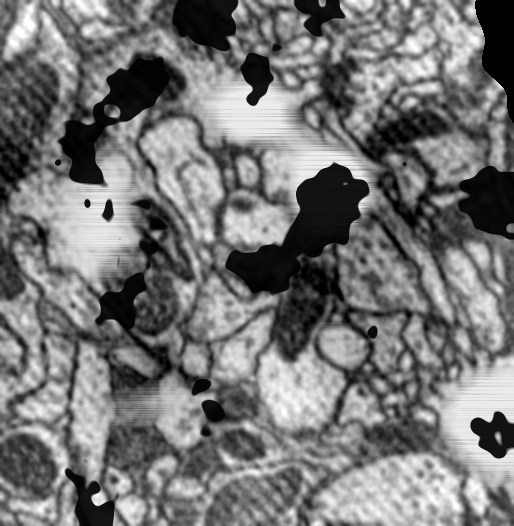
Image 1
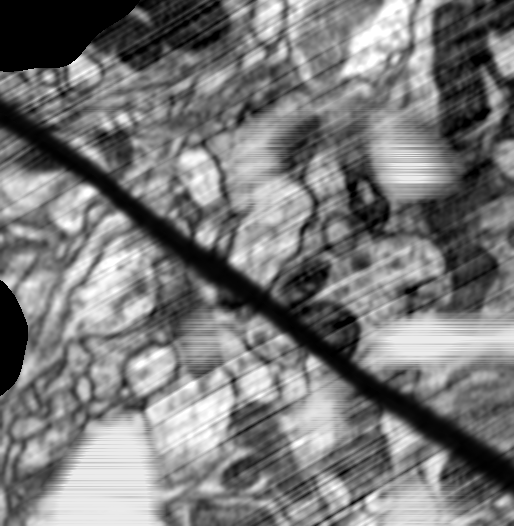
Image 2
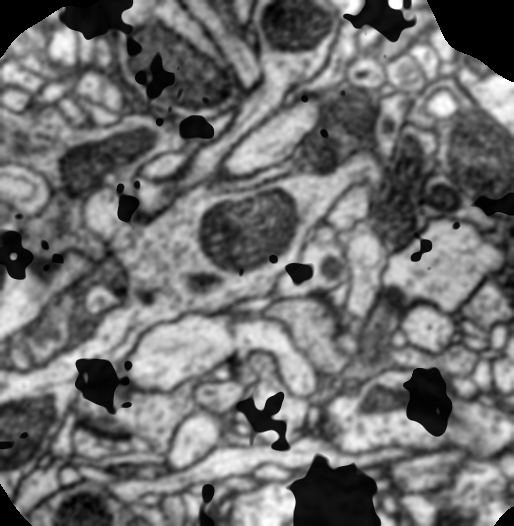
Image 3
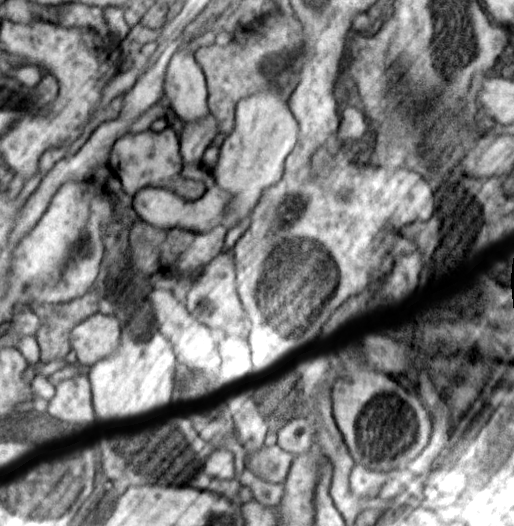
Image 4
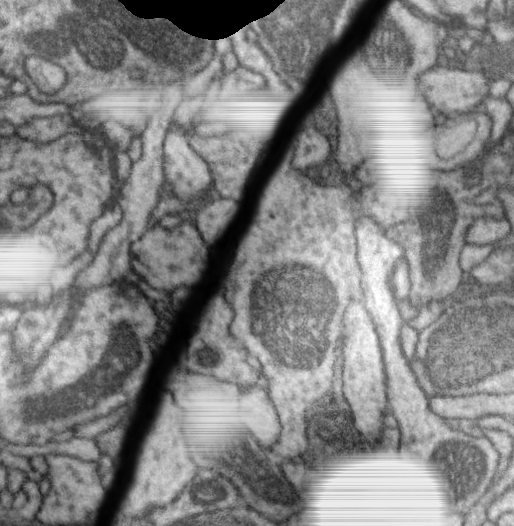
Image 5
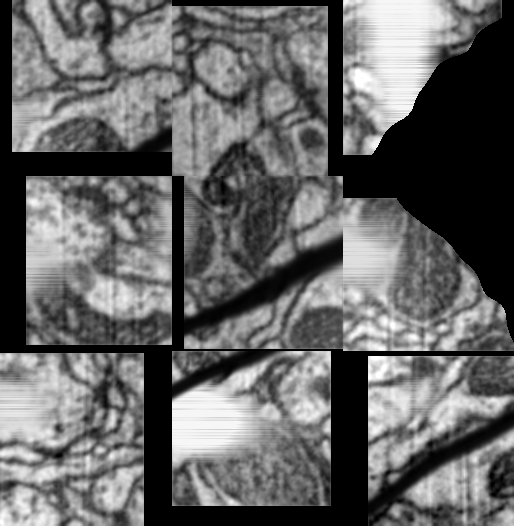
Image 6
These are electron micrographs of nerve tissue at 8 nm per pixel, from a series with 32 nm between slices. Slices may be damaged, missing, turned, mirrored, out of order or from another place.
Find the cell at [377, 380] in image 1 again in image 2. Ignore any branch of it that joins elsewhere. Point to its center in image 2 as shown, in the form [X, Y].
[116, 410]

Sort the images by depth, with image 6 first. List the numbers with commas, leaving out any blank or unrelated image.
6, 5, 3, 4, 2, 1

